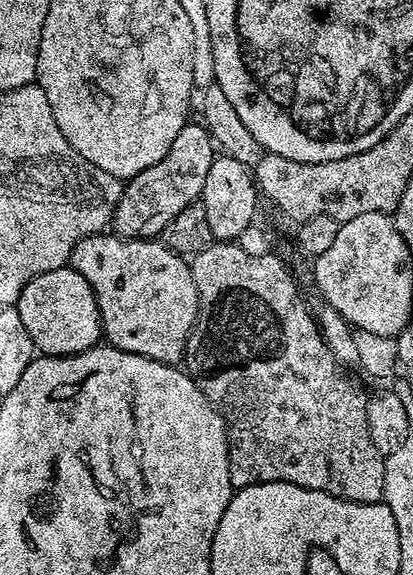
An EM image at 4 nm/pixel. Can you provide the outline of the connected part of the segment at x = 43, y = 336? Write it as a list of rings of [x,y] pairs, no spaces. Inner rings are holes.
[[[72,266],[39,274],[23,286],[16,305],[19,319],[31,334],[34,349],[42,356],[77,356],[102,343],[101,315],[95,294]]]

